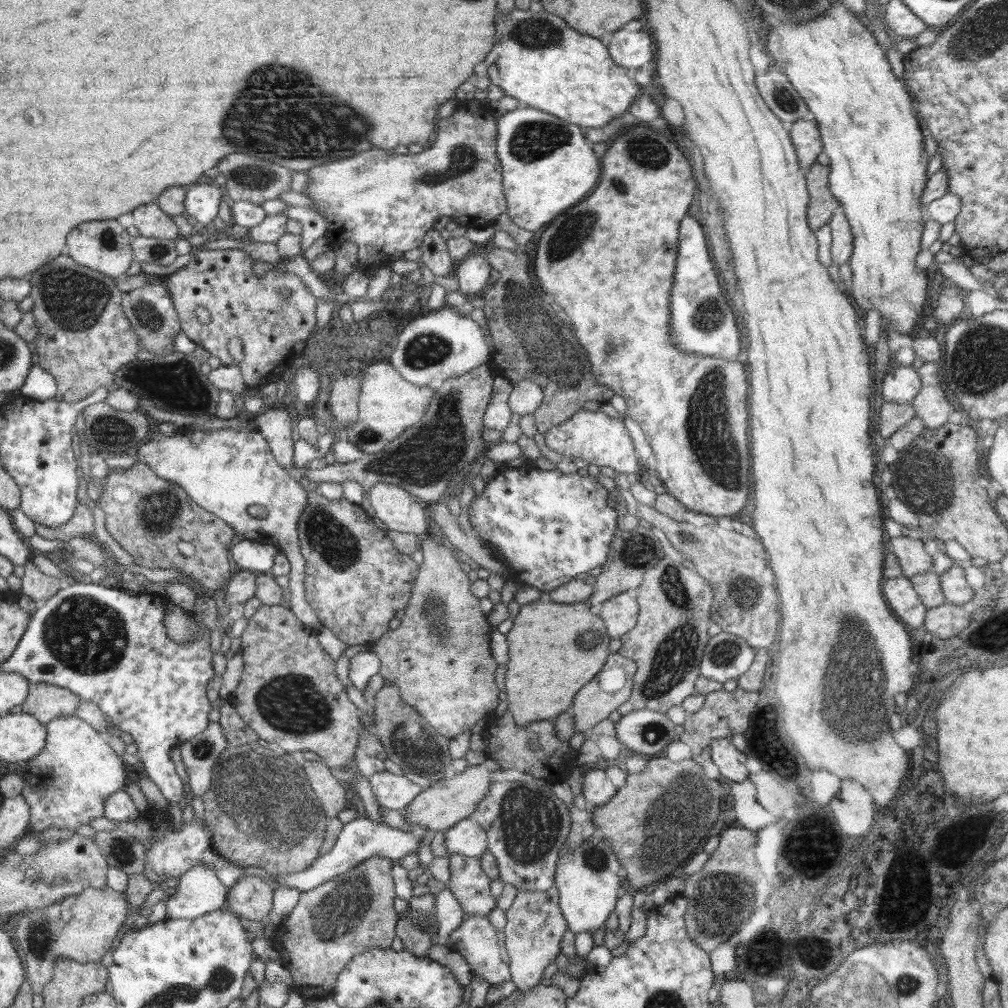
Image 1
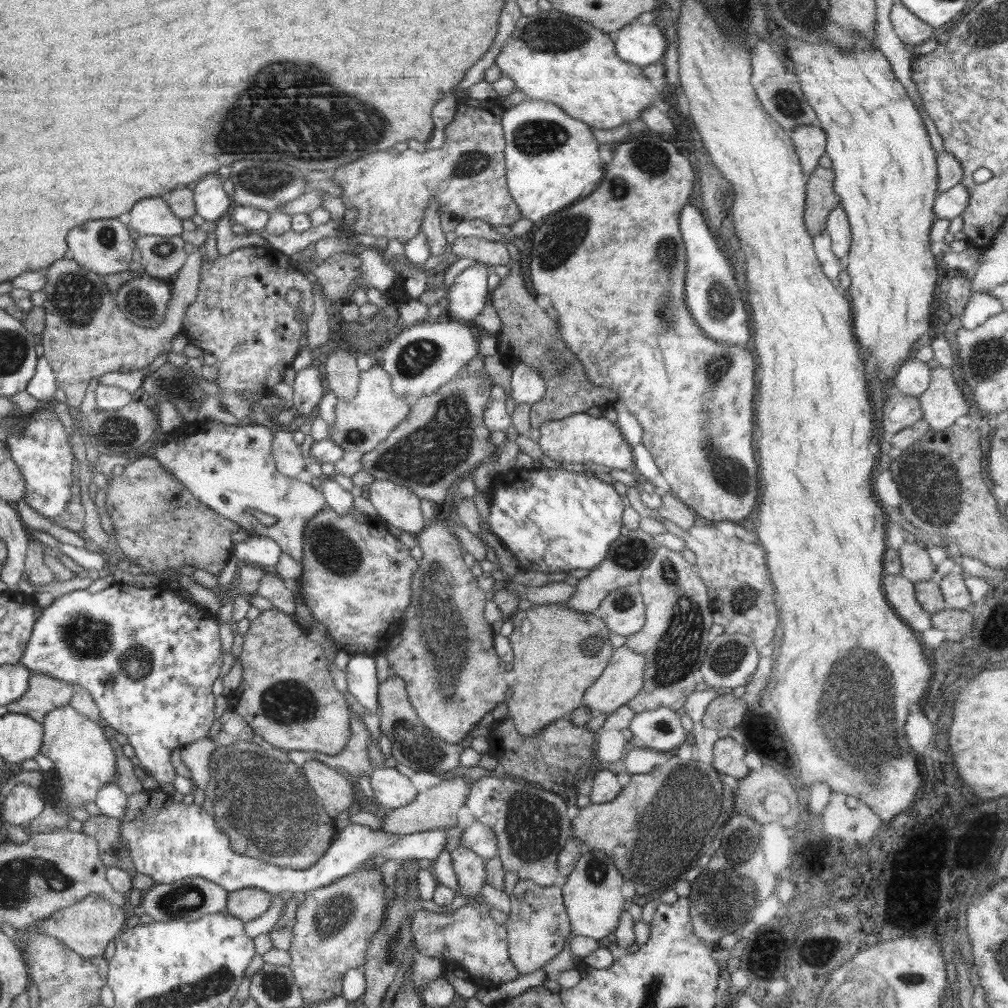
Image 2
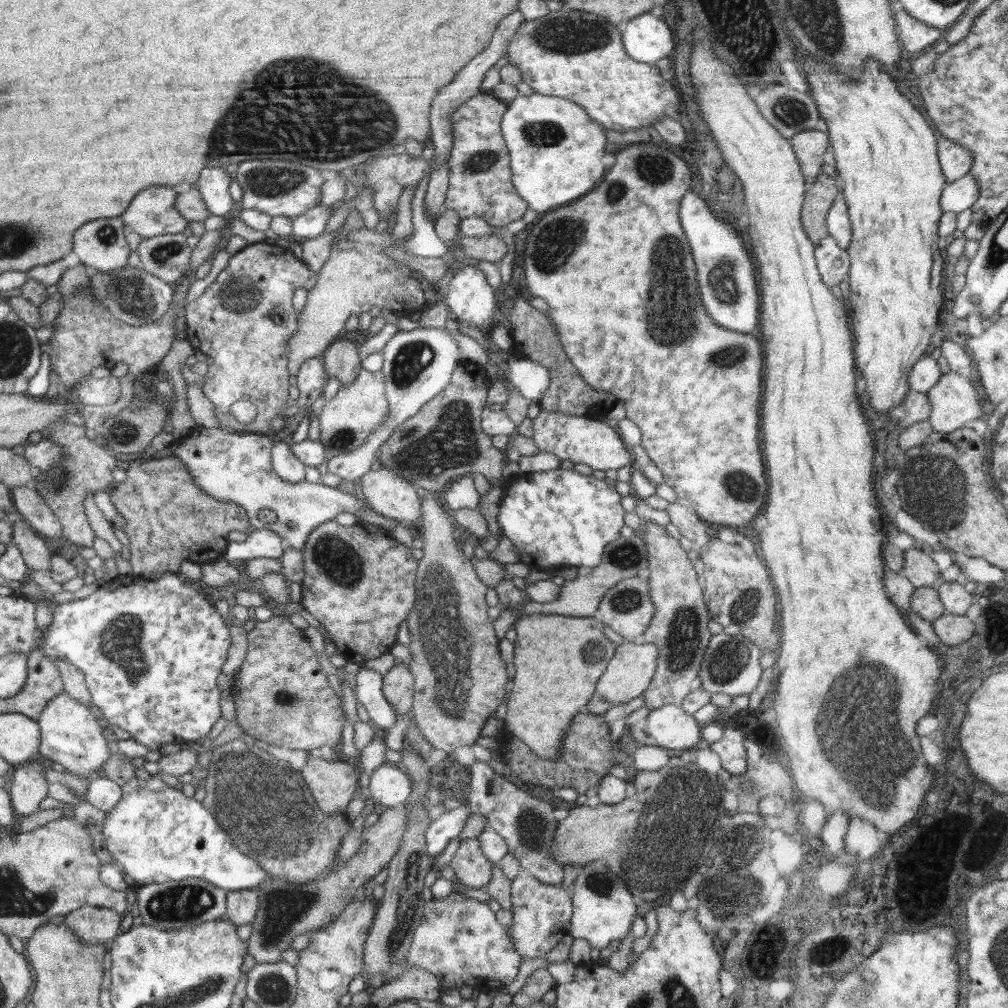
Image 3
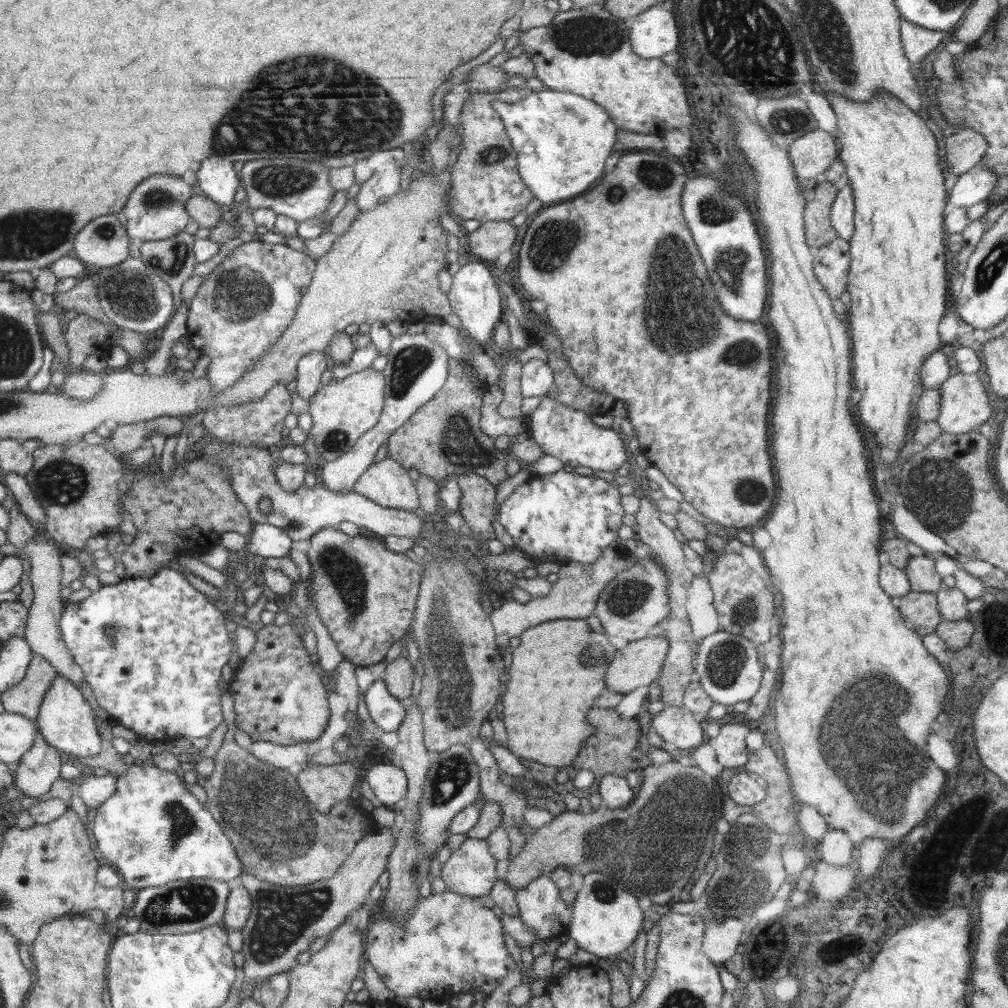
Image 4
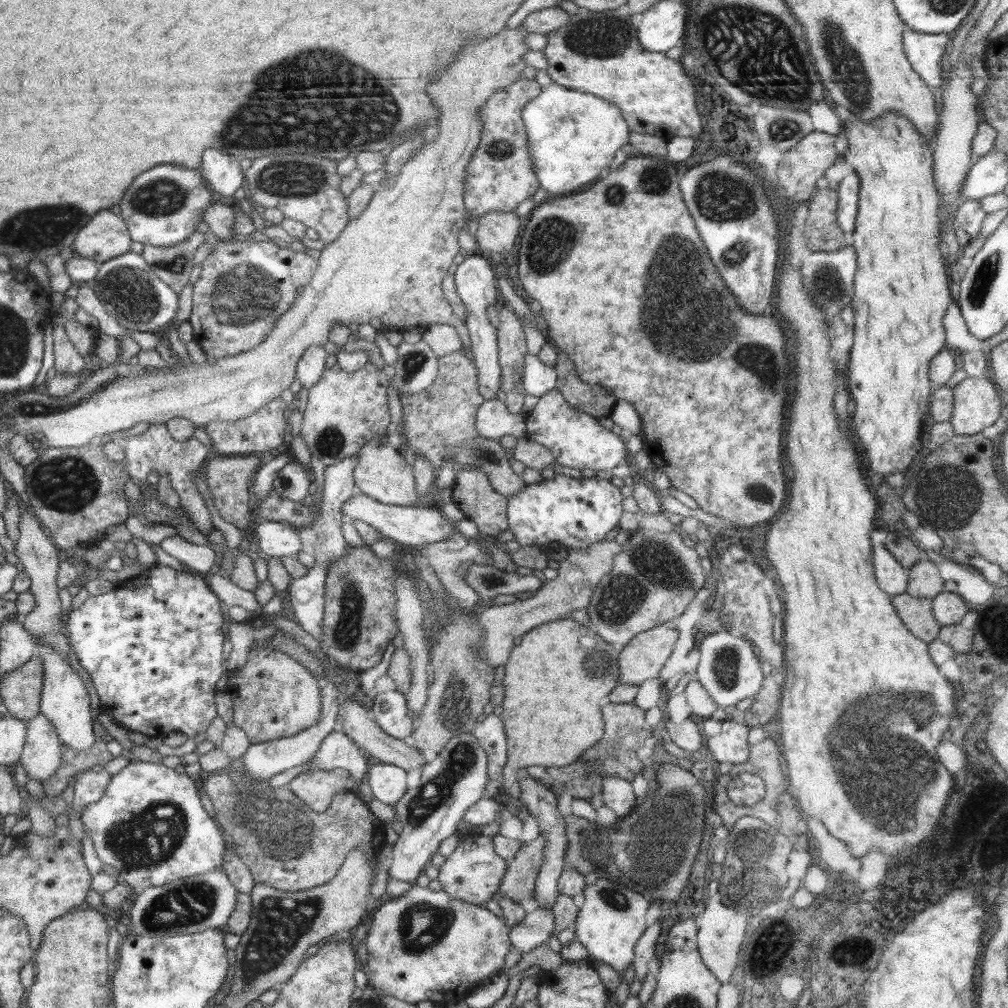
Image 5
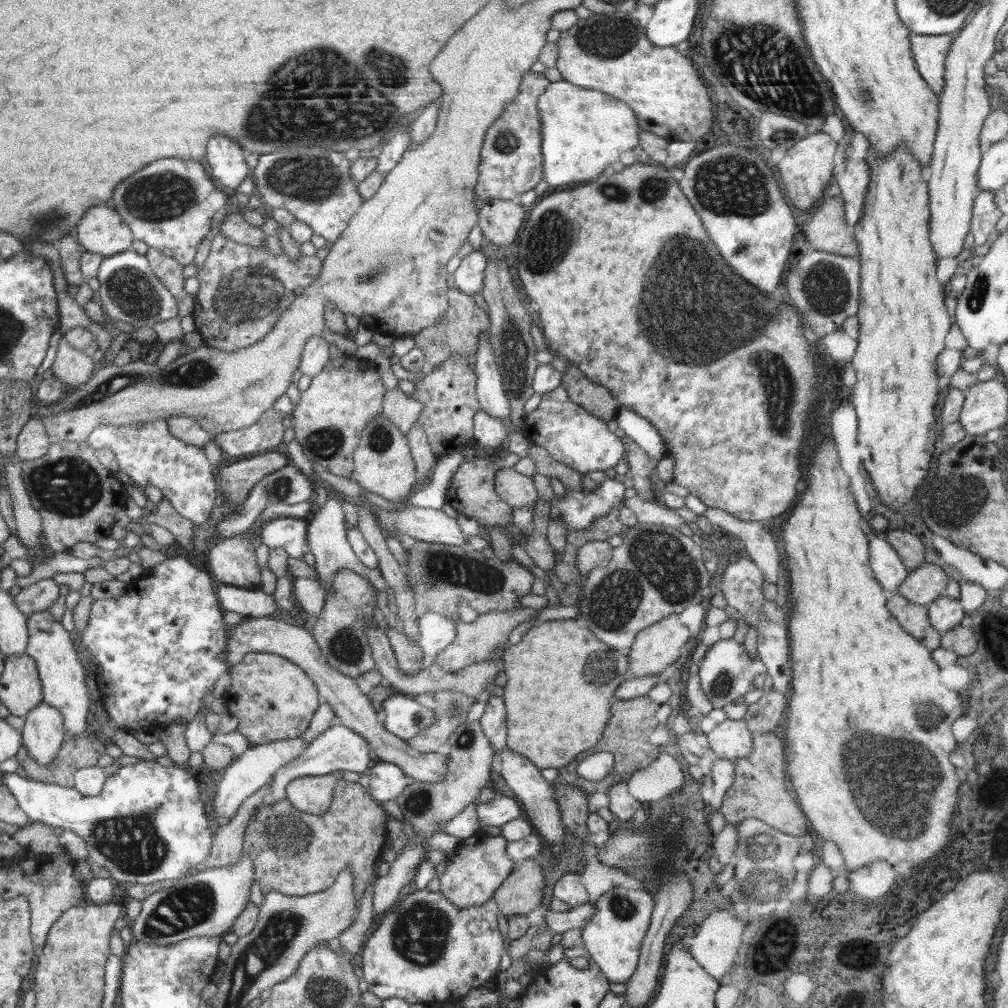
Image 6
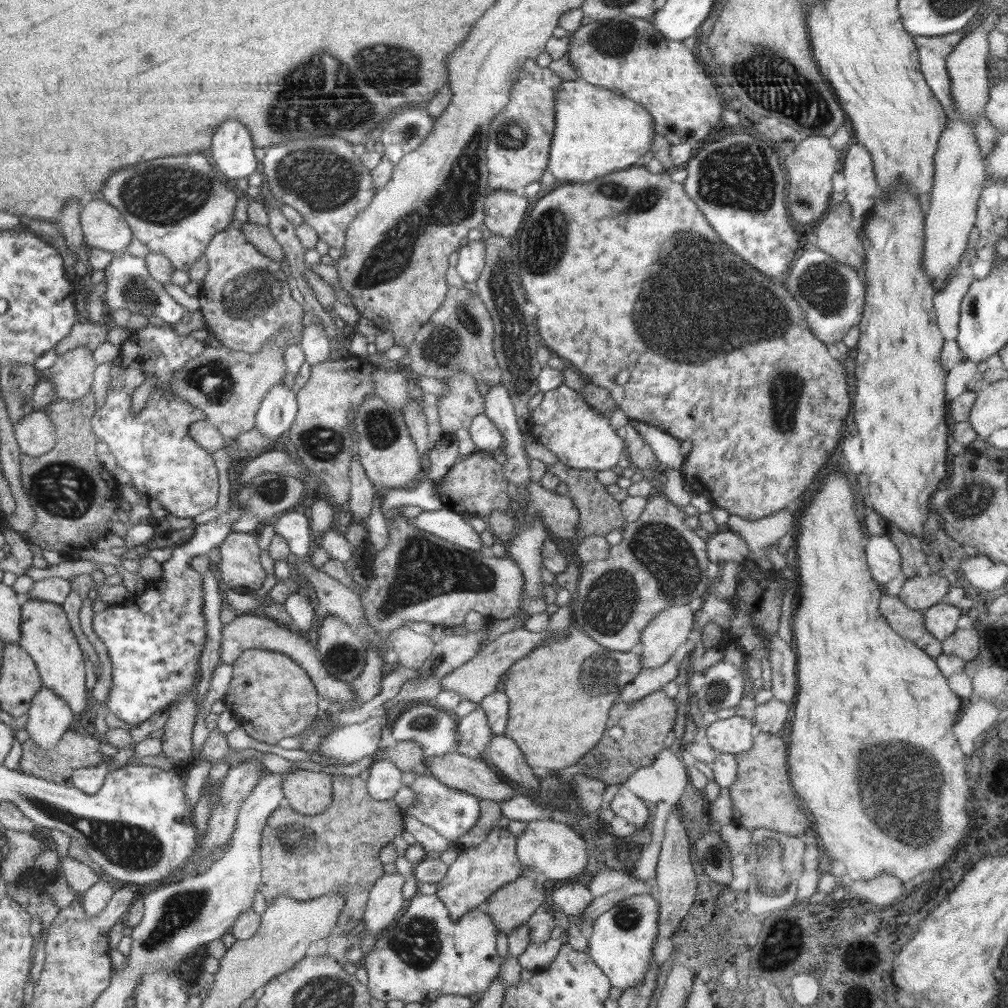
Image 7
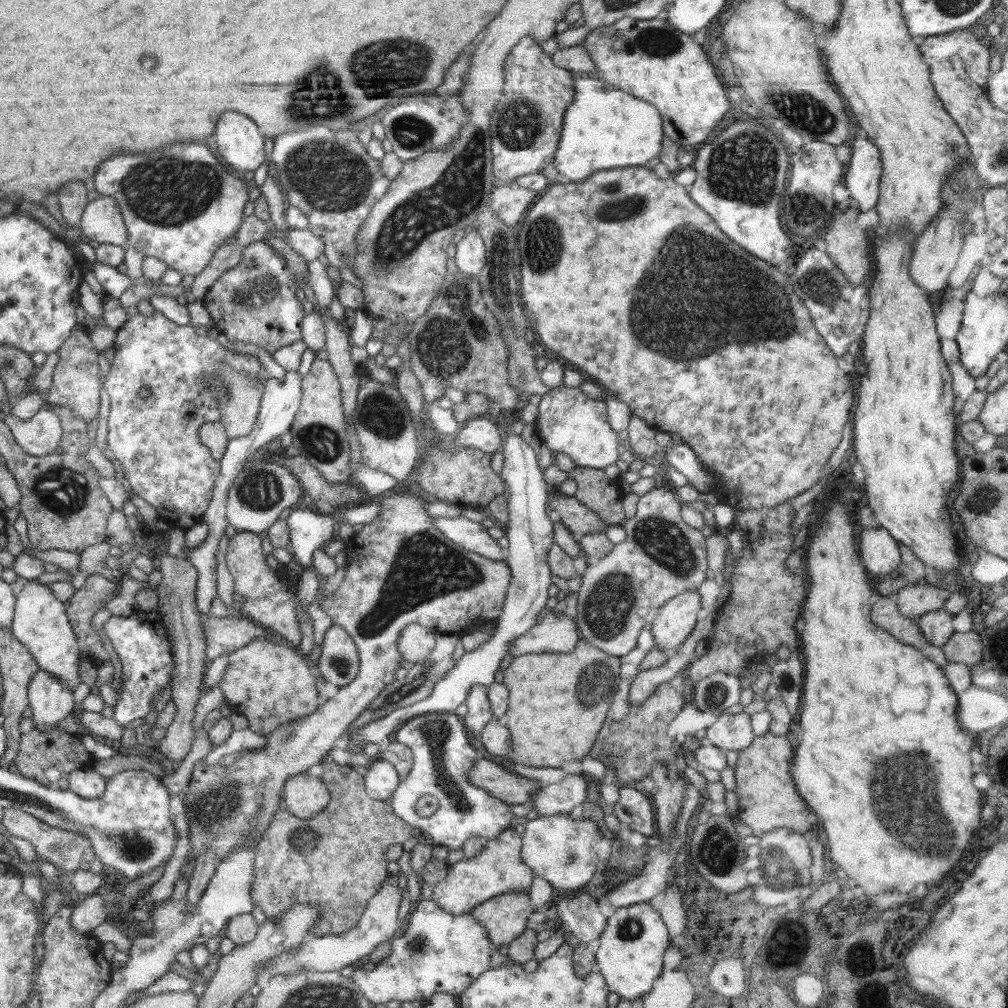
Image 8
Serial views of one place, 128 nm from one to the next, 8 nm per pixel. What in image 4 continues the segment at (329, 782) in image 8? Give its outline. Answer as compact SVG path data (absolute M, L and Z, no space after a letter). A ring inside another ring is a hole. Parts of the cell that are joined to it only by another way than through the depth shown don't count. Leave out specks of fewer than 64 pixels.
M228 690L221 694L221 709L227 733L220 751L213 757L215 771L206 779L199 778L197 784L204 787L208 794L205 808L220 824L223 833L230 839L237 857L246 873L253 874L260 880L276 886L307 886L308 883L332 878L346 857L354 850L355 844L362 837L378 832L377 824L371 814L364 811L356 800L348 799L332 807L328 814L321 814L304 796L295 776L286 769L272 768L258 758L254 758L248 749L235 742L235 710L233 696Z

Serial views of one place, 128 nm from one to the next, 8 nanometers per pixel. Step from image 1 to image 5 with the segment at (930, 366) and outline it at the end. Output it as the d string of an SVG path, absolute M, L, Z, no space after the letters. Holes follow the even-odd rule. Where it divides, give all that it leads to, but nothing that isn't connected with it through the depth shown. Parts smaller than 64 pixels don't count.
M967 377L953 387L954 410L949 420L956 435L981 433L1003 409L994 383L986 377Z

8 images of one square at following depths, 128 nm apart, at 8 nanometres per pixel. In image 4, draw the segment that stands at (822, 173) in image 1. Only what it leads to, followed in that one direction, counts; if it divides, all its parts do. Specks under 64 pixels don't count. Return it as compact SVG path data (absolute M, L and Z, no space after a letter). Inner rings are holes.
M822 178L813 189L814 198L805 204L803 214L805 239L812 250L838 237L830 220L831 206L838 194L836 186Z

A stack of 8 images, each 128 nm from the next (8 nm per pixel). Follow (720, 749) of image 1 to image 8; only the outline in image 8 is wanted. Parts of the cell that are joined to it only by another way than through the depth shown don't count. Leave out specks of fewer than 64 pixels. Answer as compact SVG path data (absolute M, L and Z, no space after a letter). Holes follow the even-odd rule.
M742 711L738 714L718 715L716 722L707 728L705 742L723 751L741 751L748 749L754 737L751 715Z

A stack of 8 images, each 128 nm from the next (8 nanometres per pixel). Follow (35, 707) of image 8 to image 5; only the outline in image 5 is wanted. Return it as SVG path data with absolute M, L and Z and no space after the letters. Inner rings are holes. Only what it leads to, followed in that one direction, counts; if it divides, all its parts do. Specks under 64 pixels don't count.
M42 713L24 723L27 733L20 763L30 779L46 781L58 770L64 746L53 724Z

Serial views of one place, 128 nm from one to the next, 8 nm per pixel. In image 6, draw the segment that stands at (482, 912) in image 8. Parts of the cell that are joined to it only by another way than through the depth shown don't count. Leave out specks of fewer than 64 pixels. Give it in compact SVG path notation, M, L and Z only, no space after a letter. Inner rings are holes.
M515 861L513 871L492 896L504 916L527 915L541 904L545 878L539 861Z

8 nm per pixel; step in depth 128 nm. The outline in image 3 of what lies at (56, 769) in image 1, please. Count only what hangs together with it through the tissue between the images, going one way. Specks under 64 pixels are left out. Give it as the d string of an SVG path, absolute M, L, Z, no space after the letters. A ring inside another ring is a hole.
M61 692L44 707L37 723L41 732L38 755L48 762L64 766L66 772L76 777L101 774L100 769L108 761L110 752L102 733L103 728L98 725L88 706L80 704L67 692Z

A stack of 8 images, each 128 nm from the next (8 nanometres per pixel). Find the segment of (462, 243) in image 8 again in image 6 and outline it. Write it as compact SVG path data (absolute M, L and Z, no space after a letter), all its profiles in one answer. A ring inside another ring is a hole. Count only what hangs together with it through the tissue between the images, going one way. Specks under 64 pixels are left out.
M474 250L464 256L460 267L452 275L455 288L470 297L482 293L487 260L481 250Z

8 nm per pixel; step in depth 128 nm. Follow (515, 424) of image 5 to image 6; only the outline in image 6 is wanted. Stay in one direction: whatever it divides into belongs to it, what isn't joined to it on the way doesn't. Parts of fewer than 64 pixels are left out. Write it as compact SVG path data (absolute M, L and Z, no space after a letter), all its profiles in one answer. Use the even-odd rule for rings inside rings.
M482 410L476 412L473 419L473 438L476 445L484 450L498 448L506 440L509 432L513 430L521 429L514 429L510 422L502 422L498 418L492 418Z

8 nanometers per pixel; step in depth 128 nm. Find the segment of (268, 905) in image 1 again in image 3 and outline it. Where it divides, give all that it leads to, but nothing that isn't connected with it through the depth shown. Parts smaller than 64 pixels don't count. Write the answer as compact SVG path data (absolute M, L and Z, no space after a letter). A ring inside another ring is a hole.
M254 890L228 891L226 894L227 918L237 927L253 922L257 910L261 909L258 904L257 892Z

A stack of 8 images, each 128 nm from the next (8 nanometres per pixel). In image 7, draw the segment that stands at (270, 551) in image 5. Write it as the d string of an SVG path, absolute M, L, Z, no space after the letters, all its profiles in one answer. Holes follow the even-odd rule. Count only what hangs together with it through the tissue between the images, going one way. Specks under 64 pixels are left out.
M306 510L287 513L274 523L275 534L285 537L290 554L306 557L313 542L312 531Z

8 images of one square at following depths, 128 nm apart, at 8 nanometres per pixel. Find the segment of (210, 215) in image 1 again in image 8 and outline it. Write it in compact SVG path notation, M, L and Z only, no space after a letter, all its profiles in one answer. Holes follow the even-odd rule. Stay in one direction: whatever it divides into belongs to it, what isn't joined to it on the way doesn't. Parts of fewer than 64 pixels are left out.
M236 112L224 114L214 132L218 154L224 158L222 162L235 173L255 171L265 162L264 139L257 124Z

